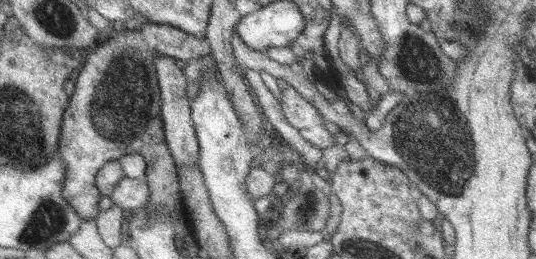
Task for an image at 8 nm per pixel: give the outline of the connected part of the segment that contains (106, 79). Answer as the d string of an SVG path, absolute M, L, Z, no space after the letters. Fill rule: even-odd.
M142 22L140 30L131 31L128 34L119 34L117 31L106 31L101 41L84 55L85 62L76 76L72 94L70 94L66 108L64 109L60 136L58 139L57 156L64 165L64 180L61 186L61 197L68 202L68 206L75 210L80 221L93 221L98 210L98 199L101 194L95 185L97 170L108 161L119 159L126 154L134 152L141 154L145 162L145 178L149 192L147 203L143 209L145 213L161 215L166 213L172 218L172 222L179 229L187 227L187 217L182 206L181 193L176 166L169 150L164 145L164 133L162 128L161 114L159 111L159 96L153 58L167 56L176 58L184 63L206 56L209 46L204 37L188 36L176 28L154 23ZM150 136L158 138L158 145L149 143Z

